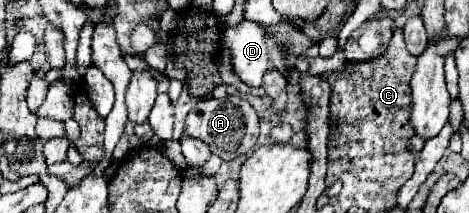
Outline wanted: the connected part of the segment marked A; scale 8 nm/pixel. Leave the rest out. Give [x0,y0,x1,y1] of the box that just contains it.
[184,95,258,161]

